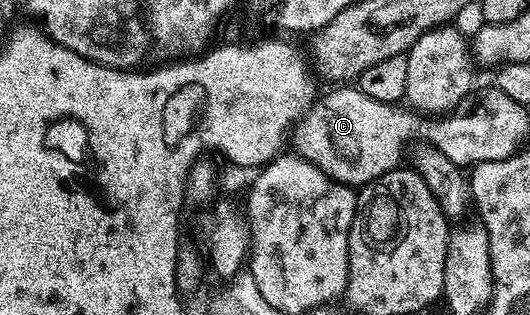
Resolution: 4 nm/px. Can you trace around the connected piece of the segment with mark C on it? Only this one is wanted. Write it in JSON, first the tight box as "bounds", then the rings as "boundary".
{"bounds":[297,86,422,186],"boundary":[[[346,86],[335,87],[338,88],[335,92],[328,93],[326,98],[324,96],[320,105],[297,129],[297,132],[299,131],[297,151],[305,160],[312,162],[320,170],[324,170],[324,174],[328,174],[340,184],[369,186],[380,179],[384,173],[394,171],[403,163],[402,155],[406,152],[406,143],[422,128],[421,122],[418,121],[420,116],[417,111],[401,103],[376,102],[376,98],[368,98],[368,94],[364,94],[356,86],[342,87]]]}

